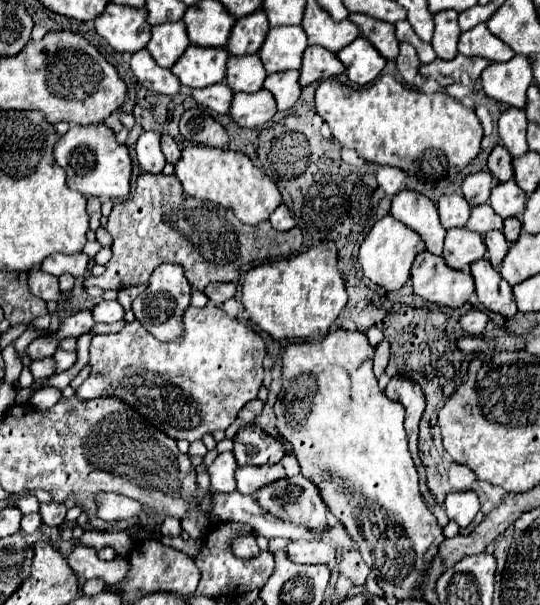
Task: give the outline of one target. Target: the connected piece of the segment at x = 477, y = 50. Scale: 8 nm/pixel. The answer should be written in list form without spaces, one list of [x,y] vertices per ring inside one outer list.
[[[478,24],[472,30],[466,30],[460,34],[458,52],[464,56],[482,56],[492,62],[506,62],[514,56],[512,48],[498,40],[486,24]]]

